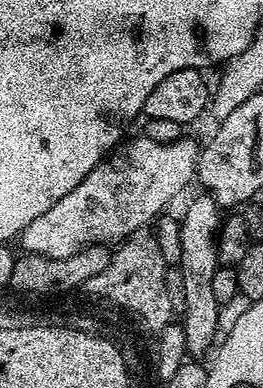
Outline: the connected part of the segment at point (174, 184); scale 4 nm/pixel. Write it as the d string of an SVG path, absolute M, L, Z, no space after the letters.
M141 134L137 140L132 140L129 144L121 143L111 155L101 160L98 167L90 170L90 174L86 174L86 178L82 178L82 182L78 182L78 186L74 186L70 194L66 194L66 198L60 198L58 202L54 202L54 206L50 206L50 210L46 210L46 214L34 218L34 222L30 222L30 226L26 226L26 230L20 233L18 244L24 247L21 249L25 253L57 260L70 258L83 248L111 245L111 240L123 242L132 233L148 226L152 219L155 221L164 212L163 208L191 180L195 181L197 176L198 147L196 148L194 141L181 138L163 144L147 134Z

